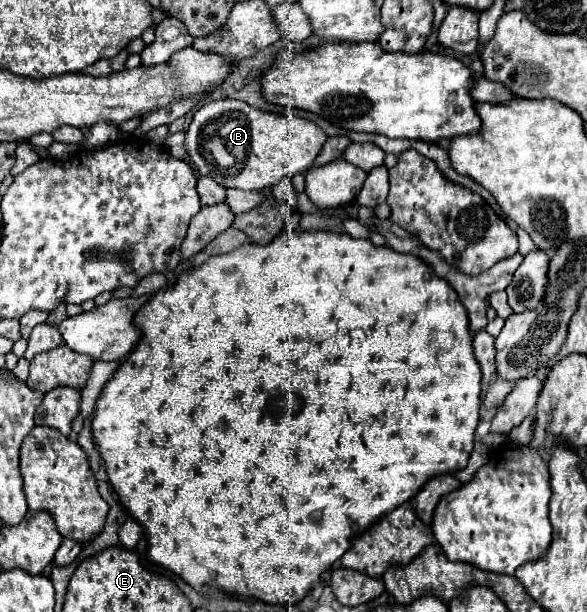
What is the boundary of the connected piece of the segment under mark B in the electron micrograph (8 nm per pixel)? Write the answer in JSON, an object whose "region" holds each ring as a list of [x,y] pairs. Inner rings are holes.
{"region":[[[222,99],[222,101],[206,103],[196,111],[186,131],[186,151],[190,163],[194,165],[194,169],[198,169],[198,175],[212,177],[222,187],[252,191],[252,189],[272,187],[284,177],[306,173],[314,163],[316,155],[320,153],[326,139],[328,139],[326,133],[316,123],[296,116],[293,110],[289,111],[289,115],[274,115],[274,113],[264,113],[260,109],[254,109],[244,101]]]}

